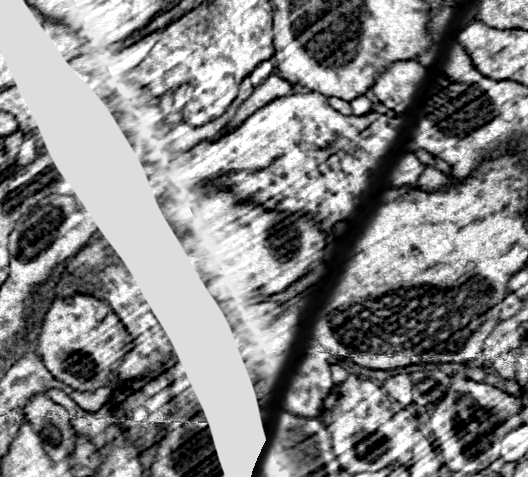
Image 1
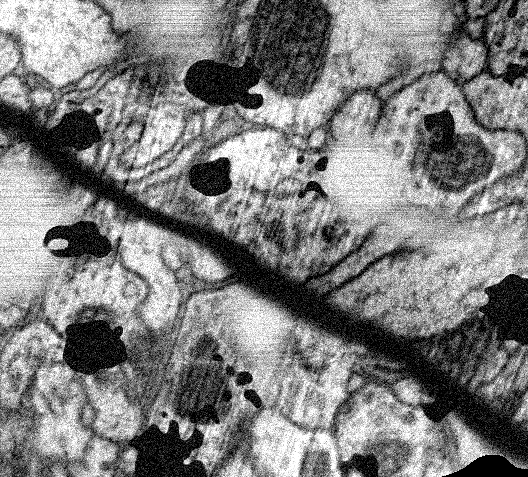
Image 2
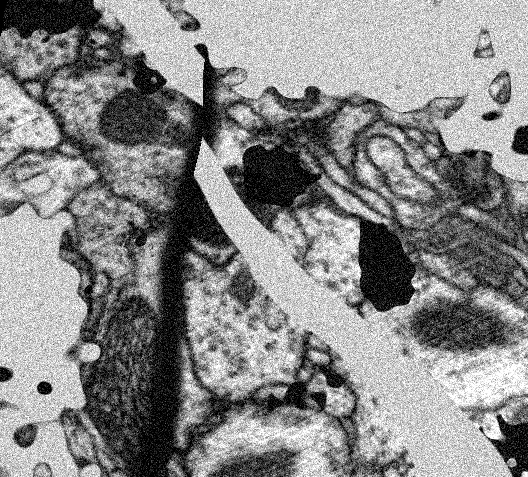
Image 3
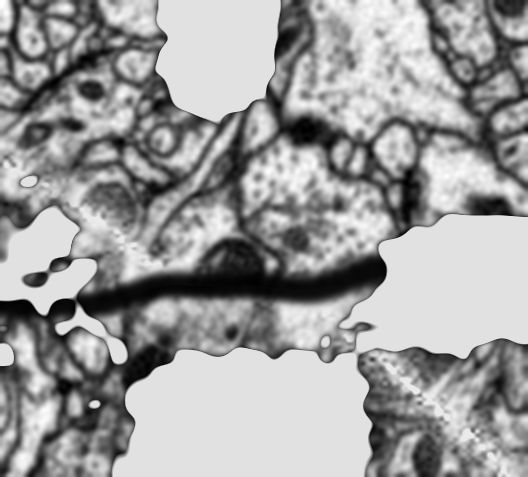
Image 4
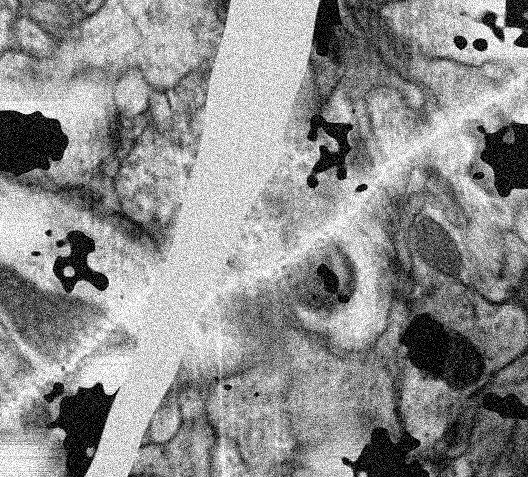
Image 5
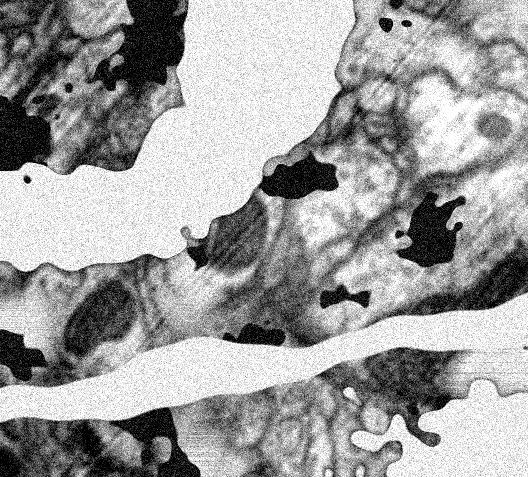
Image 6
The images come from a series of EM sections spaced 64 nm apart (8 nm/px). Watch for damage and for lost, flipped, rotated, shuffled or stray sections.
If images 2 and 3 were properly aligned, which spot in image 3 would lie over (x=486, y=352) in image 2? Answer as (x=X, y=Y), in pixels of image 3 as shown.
(x=122, y=456)

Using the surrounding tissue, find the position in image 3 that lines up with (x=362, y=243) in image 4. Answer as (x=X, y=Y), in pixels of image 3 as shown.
(x=230, y=357)

